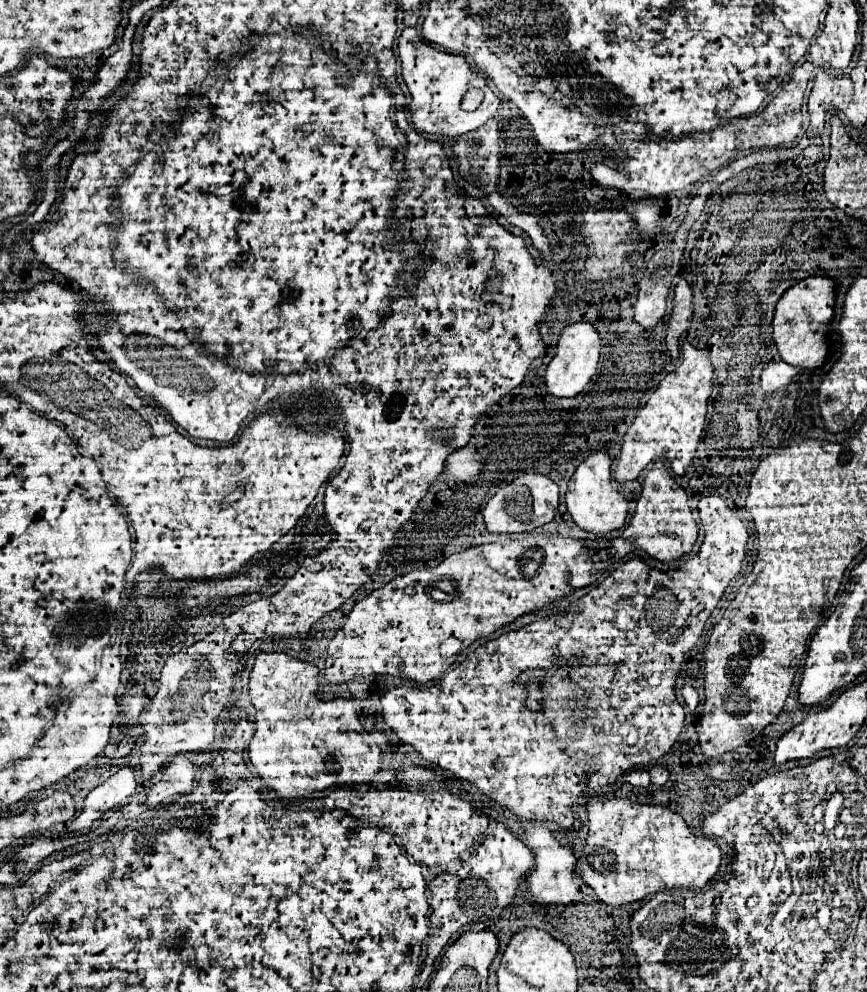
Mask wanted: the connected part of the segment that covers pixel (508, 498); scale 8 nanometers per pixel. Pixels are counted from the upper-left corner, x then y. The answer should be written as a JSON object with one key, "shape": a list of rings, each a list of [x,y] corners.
{"shape":[[[525,474],[501,488],[485,506],[483,518],[491,534],[523,534],[551,522],[559,506],[559,486],[543,474]]]}

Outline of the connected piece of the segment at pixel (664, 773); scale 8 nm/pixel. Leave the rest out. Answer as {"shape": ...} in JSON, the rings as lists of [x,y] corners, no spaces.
{"shape":[[[659,764],[649,766],[647,772],[649,772],[649,776],[651,776],[651,784],[659,784],[659,786],[663,786],[663,784],[667,782],[667,778],[669,778],[669,770],[663,768],[663,766],[659,766]]]}

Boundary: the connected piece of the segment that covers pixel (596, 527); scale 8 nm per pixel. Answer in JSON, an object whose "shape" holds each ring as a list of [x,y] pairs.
{"shape":[[[595,452],[585,462],[579,464],[579,468],[575,470],[575,474],[569,480],[565,502],[567,502],[567,510],[573,518],[573,522],[581,530],[593,532],[597,536],[605,536],[625,524],[627,502],[611,486],[611,458],[607,456],[607,452]]]}

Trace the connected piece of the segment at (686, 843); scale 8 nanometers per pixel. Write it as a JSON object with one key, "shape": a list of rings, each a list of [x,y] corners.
{"shape":[[[593,798],[587,808],[589,820],[589,836],[583,848],[583,856],[577,860],[575,874],[583,878],[583,882],[593,888],[597,898],[611,906],[623,906],[631,902],[639,902],[649,894],[665,892],[673,888],[703,888],[719,870],[721,850],[719,846],[703,836],[693,836],[683,818],[669,808],[637,804],[629,798],[613,798],[597,800]]]}

